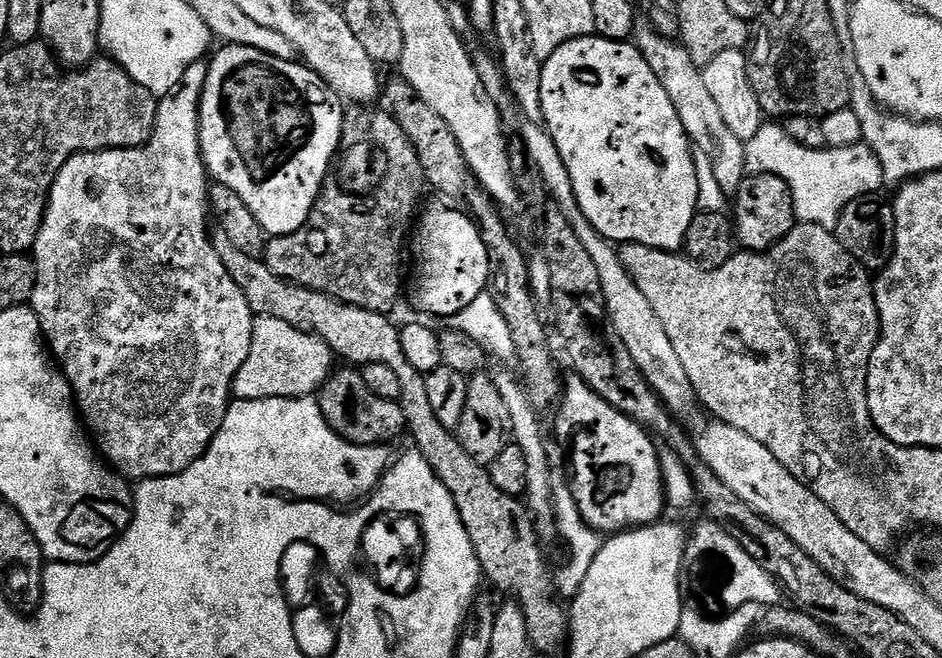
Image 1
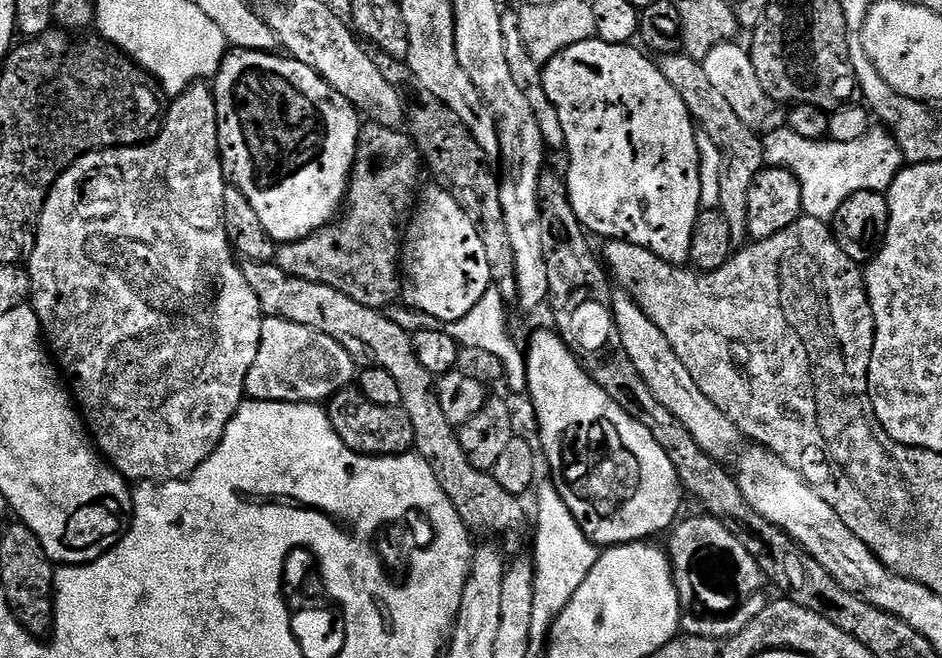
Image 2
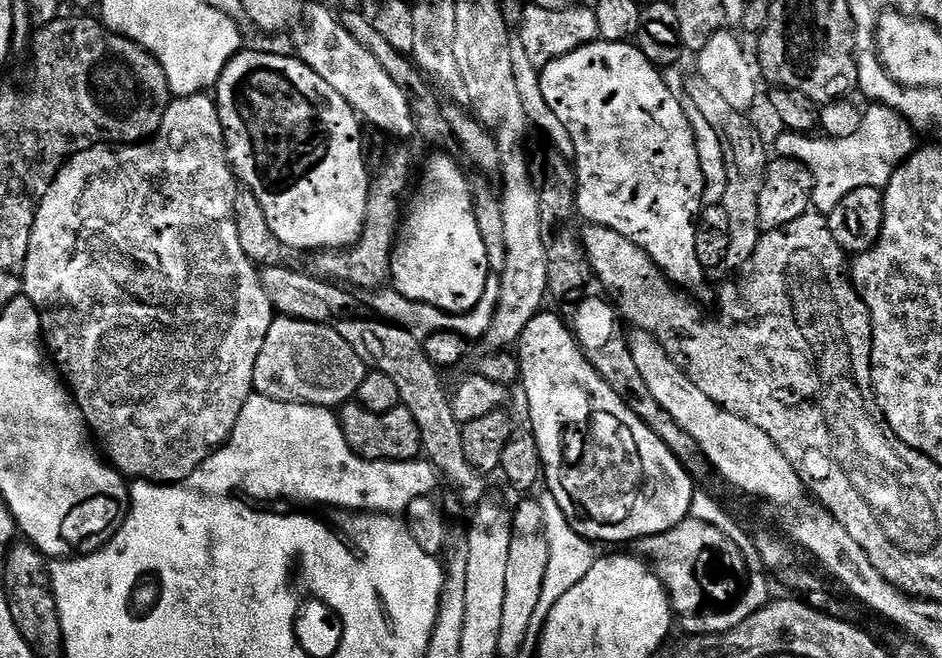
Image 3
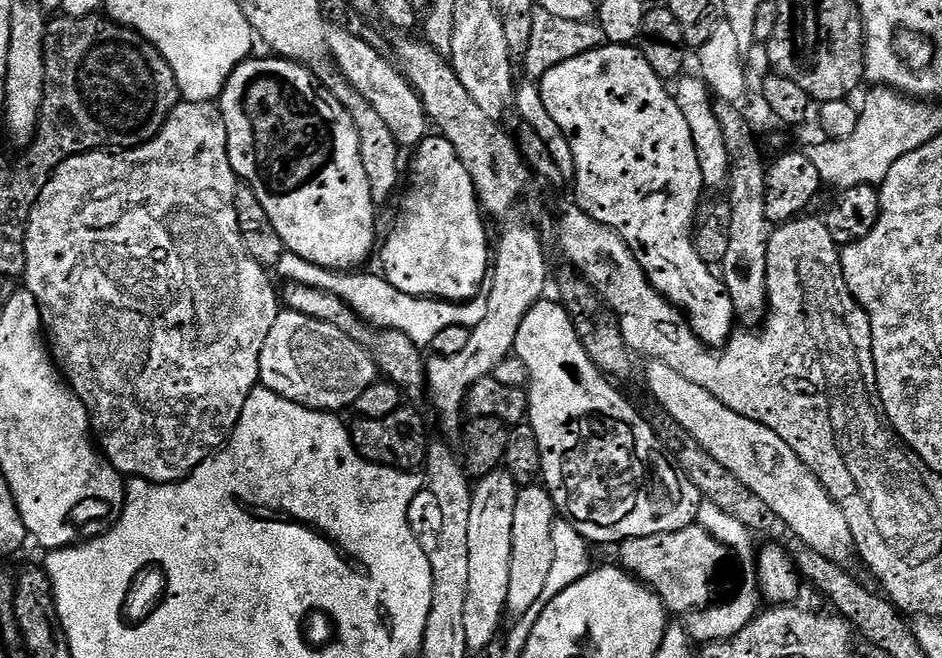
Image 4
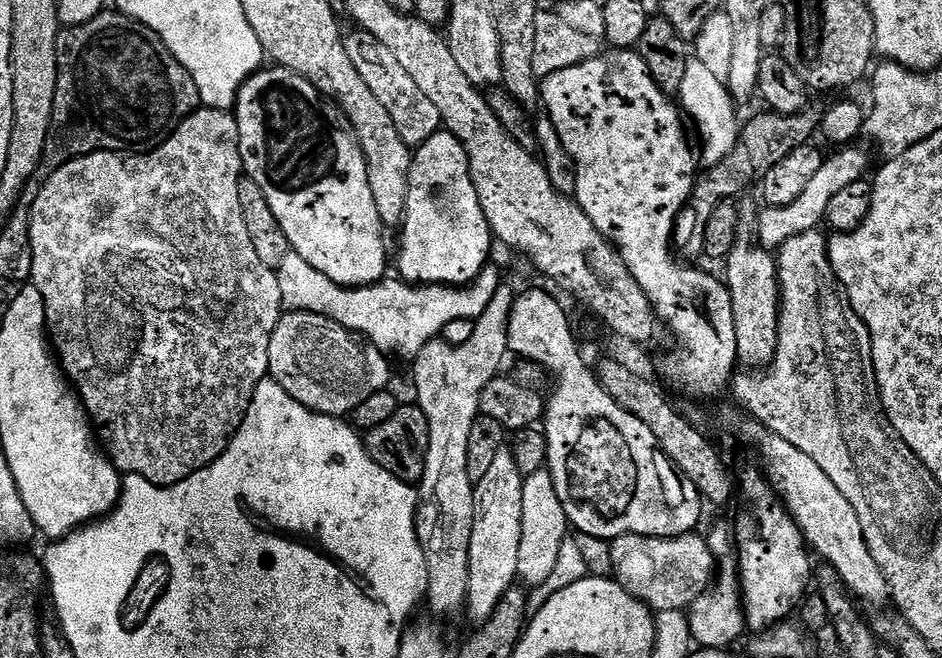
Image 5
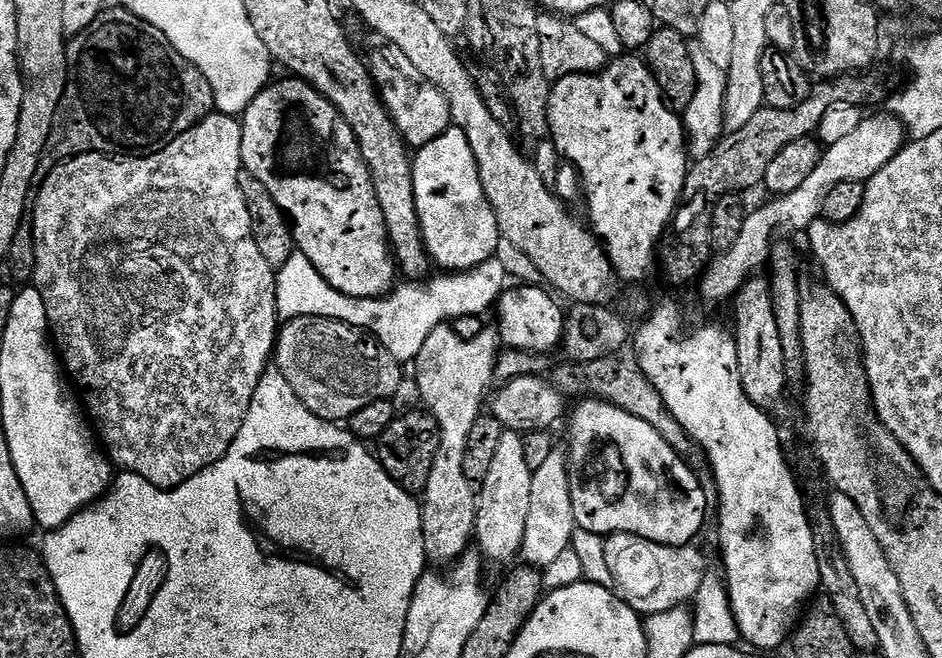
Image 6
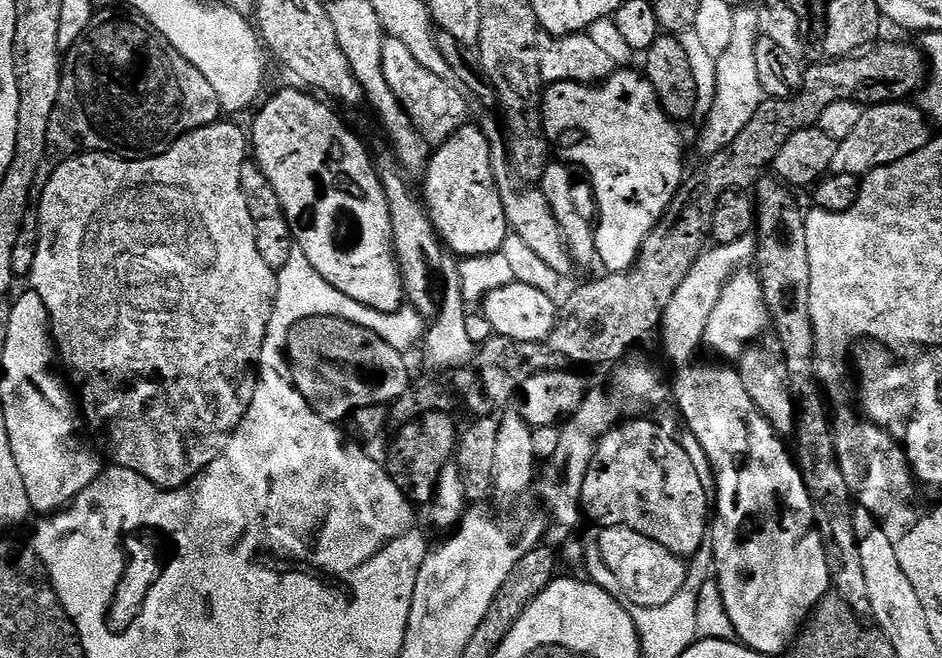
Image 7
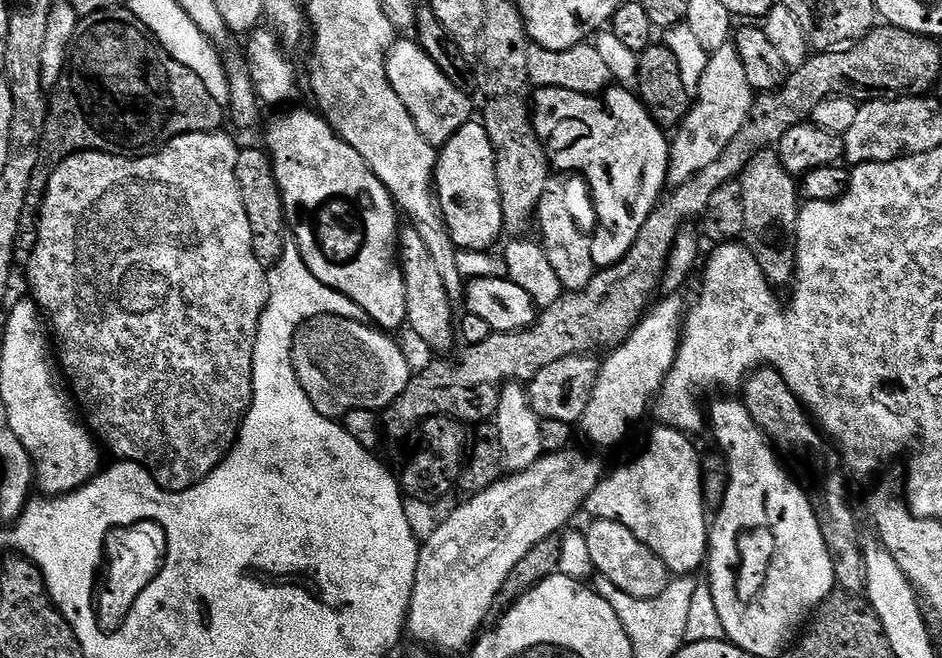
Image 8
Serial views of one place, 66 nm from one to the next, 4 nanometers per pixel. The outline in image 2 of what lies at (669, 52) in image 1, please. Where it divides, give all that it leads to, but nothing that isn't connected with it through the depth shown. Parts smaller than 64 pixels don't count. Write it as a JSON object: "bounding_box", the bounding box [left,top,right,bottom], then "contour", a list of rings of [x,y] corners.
{"bounding_box":[658,54,766,245],"contour":[[[664,54],[659,57],[658,63],[666,82],[670,86],[674,86],[678,90],[682,102],[686,102],[688,113],[692,115],[693,121],[714,142],[714,146],[718,146],[718,150],[722,154],[724,169],[722,170],[722,194],[720,195],[718,210],[726,218],[726,223],[730,225],[733,245],[743,245],[749,239],[748,203],[750,202],[750,186],[754,186],[754,178],[766,164],[761,137],[759,135],[756,137],[757,133],[748,128],[746,122],[742,122],[742,118],[738,118],[738,114],[734,114],[734,110],[730,110],[730,102],[726,102],[726,98],[722,98],[722,94],[718,94],[718,90],[714,90],[714,85],[710,83],[710,78],[706,75],[706,70],[701,61],[683,54]]]}

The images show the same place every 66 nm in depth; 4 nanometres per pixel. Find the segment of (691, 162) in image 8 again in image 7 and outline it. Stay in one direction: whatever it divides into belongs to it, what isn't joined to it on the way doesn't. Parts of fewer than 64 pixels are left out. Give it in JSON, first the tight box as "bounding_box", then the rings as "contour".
{"bounding_box":[700,7,766,158],"contour":[[[758,7],[737,8],[734,14],[732,40],[721,56],[716,57],[716,93],[714,106],[710,106],[707,116],[703,117],[704,129],[700,132],[701,157],[707,158],[726,150],[738,134],[746,127],[746,122],[754,118],[755,112],[766,99],[762,82],[758,82],[758,58],[756,44],[762,35],[762,12]]]}

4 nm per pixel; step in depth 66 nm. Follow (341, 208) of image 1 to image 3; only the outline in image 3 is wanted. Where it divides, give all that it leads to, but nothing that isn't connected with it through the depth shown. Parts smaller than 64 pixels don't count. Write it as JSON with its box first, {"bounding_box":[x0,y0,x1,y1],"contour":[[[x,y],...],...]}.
{"bounding_box":[310,153,412,290],"contour":[[[406,153],[389,154],[388,161],[377,174],[375,171],[368,185],[365,218],[360,236],[351,247],[317,251],[311,257],[313,260],[310,265],[315,275],[352,290],[357,290],[356,288],[379,290],[389,283],[392,274],[392,249],[396,247],[396,238],[402,227],[402,201],[409,191],[408,175],[411,172],[412,160]]]}

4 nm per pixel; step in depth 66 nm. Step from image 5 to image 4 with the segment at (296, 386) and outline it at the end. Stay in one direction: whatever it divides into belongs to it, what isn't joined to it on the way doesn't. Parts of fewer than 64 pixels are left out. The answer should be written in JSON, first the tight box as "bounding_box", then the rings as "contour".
{"bounding_box":[260,310,378,414],"contour":[[[281,310],[278,318],[274,318],[274,326],[270,326],[270,335],[266,337],[266,346],[262,346],[260,355],[260,384],[274,394],[304,408],[336,414],[341,411],[339,408],[351,409],[362,392],[375,384],[377,379],[378,369],[368,351],[358,346],[354,338],[342,334],[338,326],[287,310]]]}

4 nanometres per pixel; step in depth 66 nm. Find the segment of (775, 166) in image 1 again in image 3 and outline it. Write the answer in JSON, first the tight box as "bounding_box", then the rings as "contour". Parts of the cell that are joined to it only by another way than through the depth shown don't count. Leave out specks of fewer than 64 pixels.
{"bounding_box":[774,103,918,214],"contour":[[[873,103],[864,113],[862,130],[854,134],[854,138],[838,138],[830,140],[819,138],[812,140],[811,135],[803,132],[781,131],[781,136],[774,144],[777,157],[797,160],[810,170],[812,175],[812,203],[815,211],[827,214],[850,194],[850,190],[858,190],[862,186],[887,188],[890,178],[897,168],[916,151],[918,133],[904,116],[899,116],[885,104]]]}

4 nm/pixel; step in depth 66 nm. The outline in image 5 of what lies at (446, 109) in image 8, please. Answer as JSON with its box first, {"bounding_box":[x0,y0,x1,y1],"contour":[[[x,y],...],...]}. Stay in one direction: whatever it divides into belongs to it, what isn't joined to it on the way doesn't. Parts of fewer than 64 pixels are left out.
{"bounding_box":[344,30,441,146],"contour":[[[363,30],[355,31],[344,36],[346,54],[350,54],[350,62],[354,62],[354,70],[362,74],[363,81],[366,82],[366,86],[370,86],[370,91],[377,96],[378,102],[386,106],[390,118],[394,118],[394,126],[398,126],[398,134],[402,134],[407,144],[409,146],[425,144],[431,136],[441,131],[438,108],[434,106],[434,102],[430,102],[430,98],[426,98],[426,94],[422,94],[422,90],[418,90],[414,78],[406,74],[406,69],[399,64],[398,58],[394,58],[389,48],[379,44],[374,34]]]}

